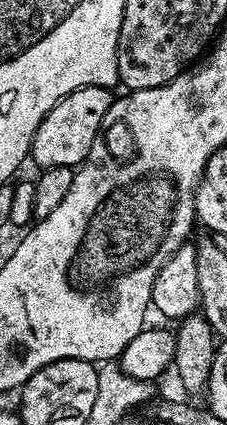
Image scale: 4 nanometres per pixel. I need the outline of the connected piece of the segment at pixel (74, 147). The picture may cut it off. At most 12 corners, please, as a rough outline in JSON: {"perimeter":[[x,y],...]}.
{"perimeter":[[84,86],[40,120],[29,161],[81,166],[115,95]]}

